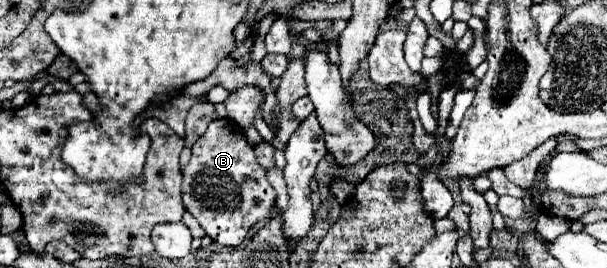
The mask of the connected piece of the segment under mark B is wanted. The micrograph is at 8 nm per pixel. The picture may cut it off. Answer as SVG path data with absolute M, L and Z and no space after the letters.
M226 118L210 122L206 134L194 142L192 158L184 168L182 196L186 210L200 222L206 234L222 246L242 244L248 228L266 218L276 200L266 170L256 162L254 148L246 142L244 130Z

